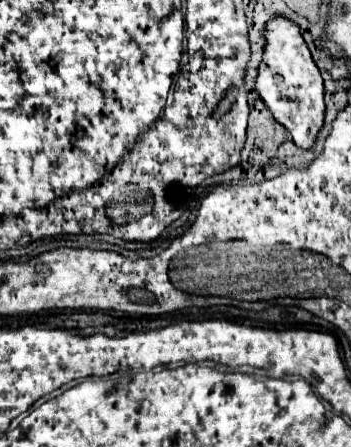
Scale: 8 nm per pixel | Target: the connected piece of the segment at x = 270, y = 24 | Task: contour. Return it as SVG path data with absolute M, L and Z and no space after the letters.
M273 17L267 21L265 31L263 59L257 67L255 91L273 113L273 117L291 133L293 141L301 149L309 149L317 139L317 133L323 125L325 103L323 103L323 79L317 65L311 59L311 53L301 37L299 25L289 17Z

